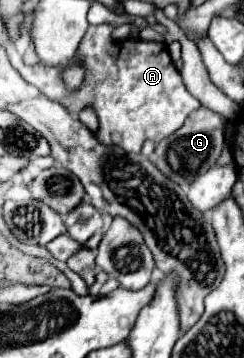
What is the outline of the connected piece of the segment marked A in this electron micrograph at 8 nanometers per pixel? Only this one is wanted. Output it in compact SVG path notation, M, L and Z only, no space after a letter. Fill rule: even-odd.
M91 25L79 45L79 57L85 63L83 87L69 93L59 79L59 73L49 67L21 65L19 73L25 81L41 89L49 99L59 101L71 115L77 115L81 107L93 105L99 117L99 129L95 137L103 145L123 147L127 153L139 153L145 139L161 141L177 131L191 111L199 109L199 101L185 89L179 71L175 69L169 51L161 43L147 41L113 41L113 25Z

